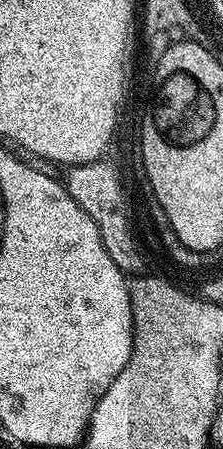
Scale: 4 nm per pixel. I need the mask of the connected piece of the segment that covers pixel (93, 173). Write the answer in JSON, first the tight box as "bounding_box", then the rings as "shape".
{"bounding_box":[63,160,145,276],"shape":[[[98,160],[68,167],[64,171],[63,185],[65,191],[75,200],[75,204],[79,204],[79,208],[83,208],[83,212],[87,212],[87,216],[95,220],[99,236],[103,236],[103,248],[107,248],[107,256],[111,256],[111,260],[115,260],[115,264],[127,276],[137,276],[144,271],[141,269],[145,266],[145,258],[137,247],[137,238],[133,235],[132,228],[129,227],[131,219],[122,214],[121,191],[117,187],[122,175],[118,167],[116,170],[111,163],[105,161]]]}

